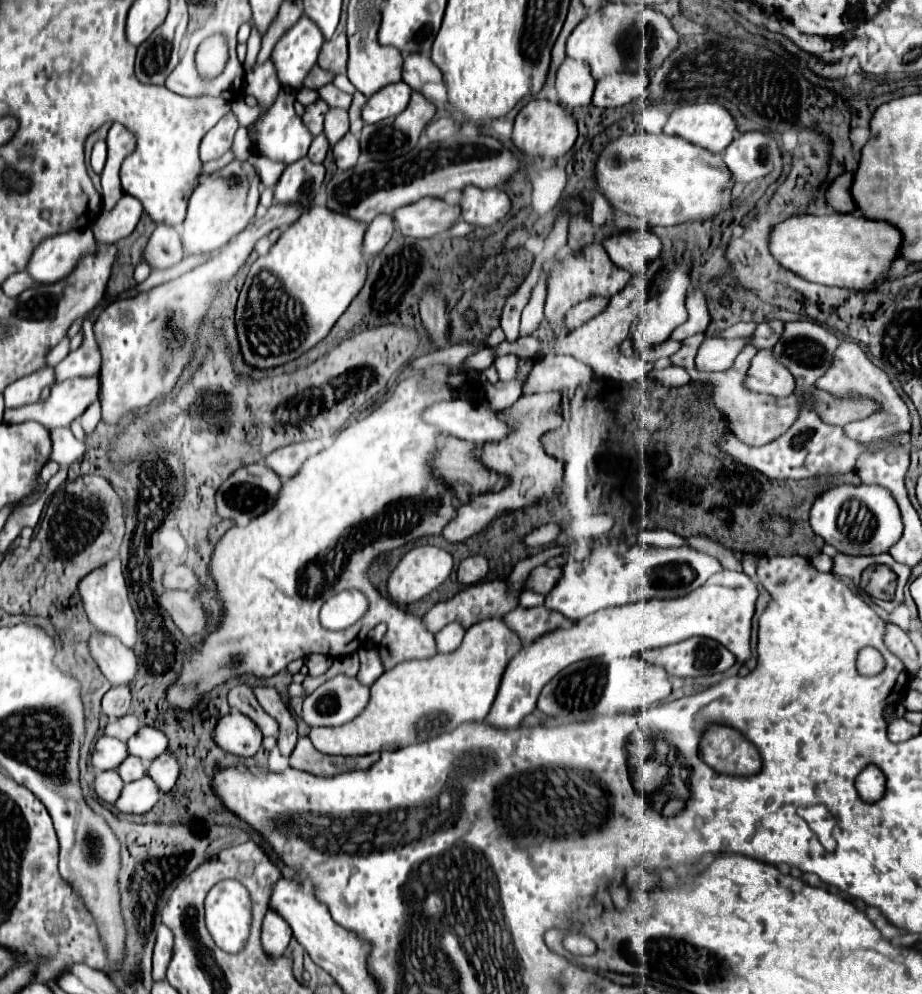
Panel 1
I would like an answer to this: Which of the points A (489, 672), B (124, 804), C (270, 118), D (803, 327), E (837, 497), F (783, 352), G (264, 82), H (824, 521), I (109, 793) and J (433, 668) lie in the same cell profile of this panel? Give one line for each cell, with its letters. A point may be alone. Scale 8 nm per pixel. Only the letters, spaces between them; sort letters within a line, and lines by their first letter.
A J
B
C
D F
E H
G
I

